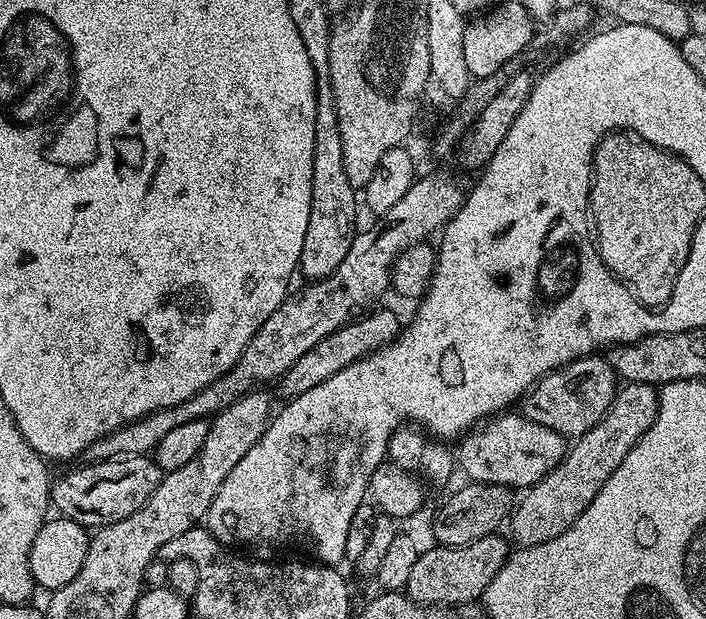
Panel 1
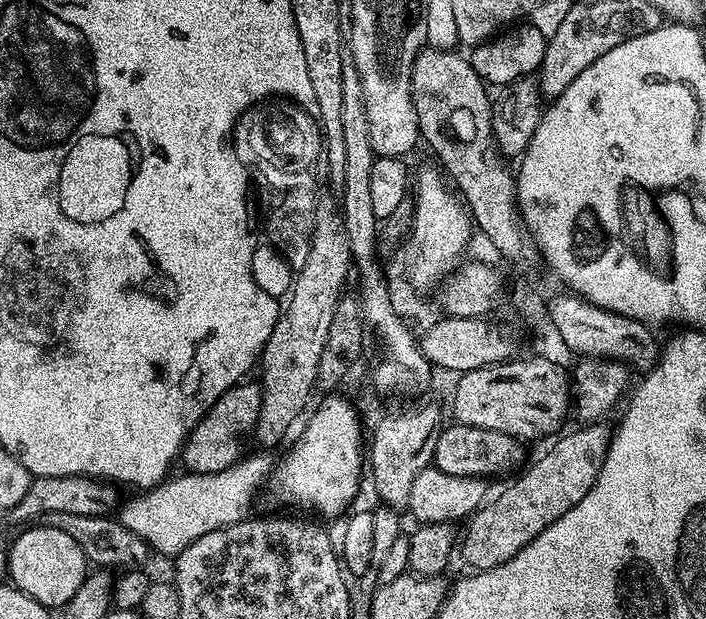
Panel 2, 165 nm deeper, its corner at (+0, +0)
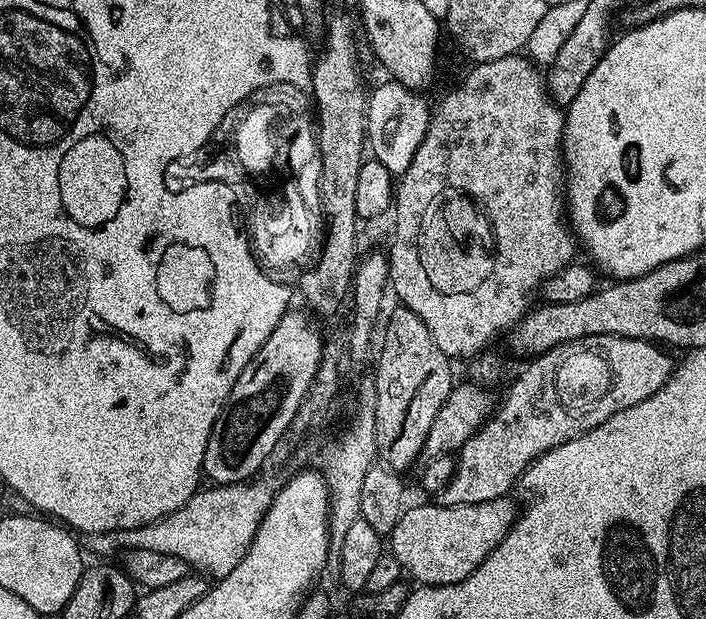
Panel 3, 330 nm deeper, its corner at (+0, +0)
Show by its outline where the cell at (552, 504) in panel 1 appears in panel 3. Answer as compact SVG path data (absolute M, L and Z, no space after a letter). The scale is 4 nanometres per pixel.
M501 498L490 502L478 502L477 504L459 504L458 506L446 506L439 502L433 504L416 504L405 507L402 518L398 518L398 526L394 526L390 537L390 554L398 558L401 569L408 572L416 579L417 585L426 584L457 584L462 582L474 570L478 570L480 563L493 552L506 538L506 534L512 528L518 515L518 504L512 498Z

